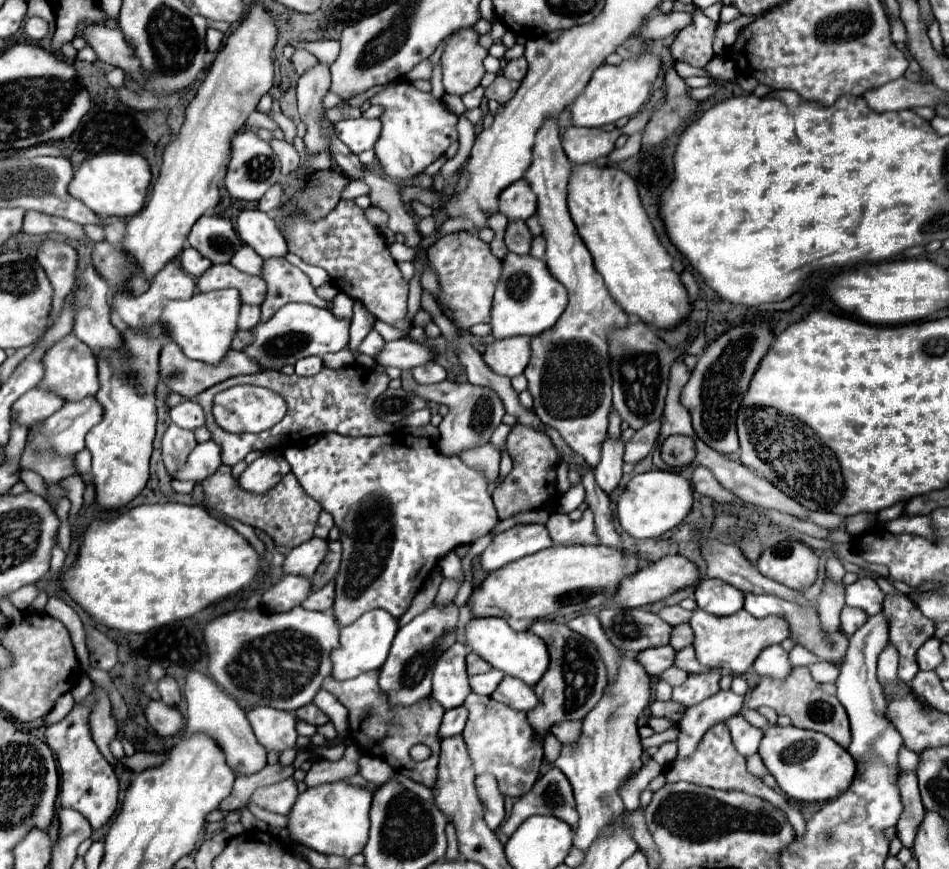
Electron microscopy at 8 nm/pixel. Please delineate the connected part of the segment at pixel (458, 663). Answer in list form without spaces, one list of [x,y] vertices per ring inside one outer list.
[[[454,643],[436,661],[434,677],[432,677],[434,683],[432,697],[444,709],[460,707],[472,691],[466,675],[466,663],[464,663],[466,655],[468,655],[468,647],[462,643]]]

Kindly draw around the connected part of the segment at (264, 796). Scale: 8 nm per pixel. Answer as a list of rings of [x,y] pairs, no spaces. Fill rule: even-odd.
[[[284,779],[276,785],[268,785],[268,787],[260,787],[254,791],[252,801],[272,813],[280,813],[280,815],[288,815],[294,807],[294,801],[298,797],[298,789],[296,789],[296,781]]]

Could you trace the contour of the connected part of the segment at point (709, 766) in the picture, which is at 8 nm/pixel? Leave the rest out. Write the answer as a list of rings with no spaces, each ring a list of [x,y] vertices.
[[[718,723],[714,727],[710,727],[706,731],[706,735],[702,737],[702,741],[698,743],[696,751],[686,757],[686,759],[680,759],[676,757],[668,767],[666,767],[666,783],[676,783],[676,781],[688,781],[688,783],[694,783],[694,785],[702,785],[702,787],[712,787],[712,789],[722,789],[722,791],[742,791],[742,793],[748,793],[748,795],[756,795],[768,803],[772,803],[774,807],[782,809],[786,815],[788,815],[788,821],[790,825],[794,827],[796,835],[802,835],[804,833],[804,819],[800,815],[800,811],[796,811],[794,807],[788,805],[788,801],[774,789],[770,789],[768,785],[762,783],[762,779],[754,777],[752,773],[748,773],[746,769],[746,759],[734,749],[732,745],[732,739],[730,739],[730,733],[726,729],[724,723]]]

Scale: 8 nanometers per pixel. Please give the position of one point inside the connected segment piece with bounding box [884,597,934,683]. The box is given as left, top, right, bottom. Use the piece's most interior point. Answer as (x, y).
(909, 629)

